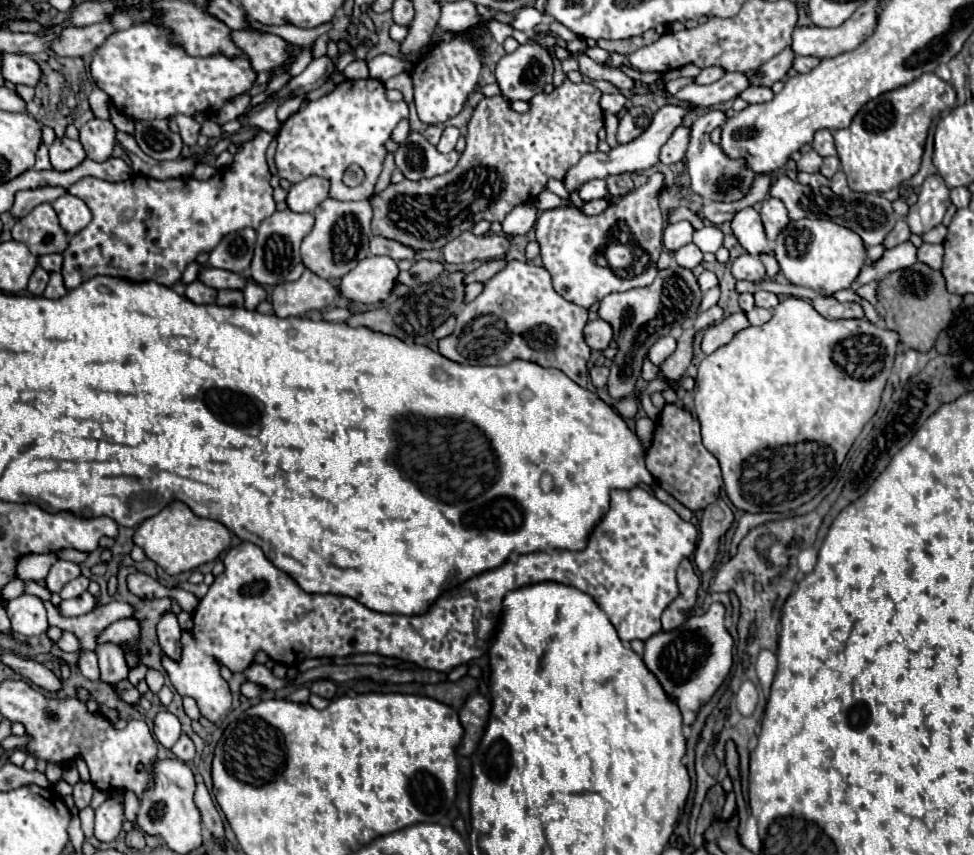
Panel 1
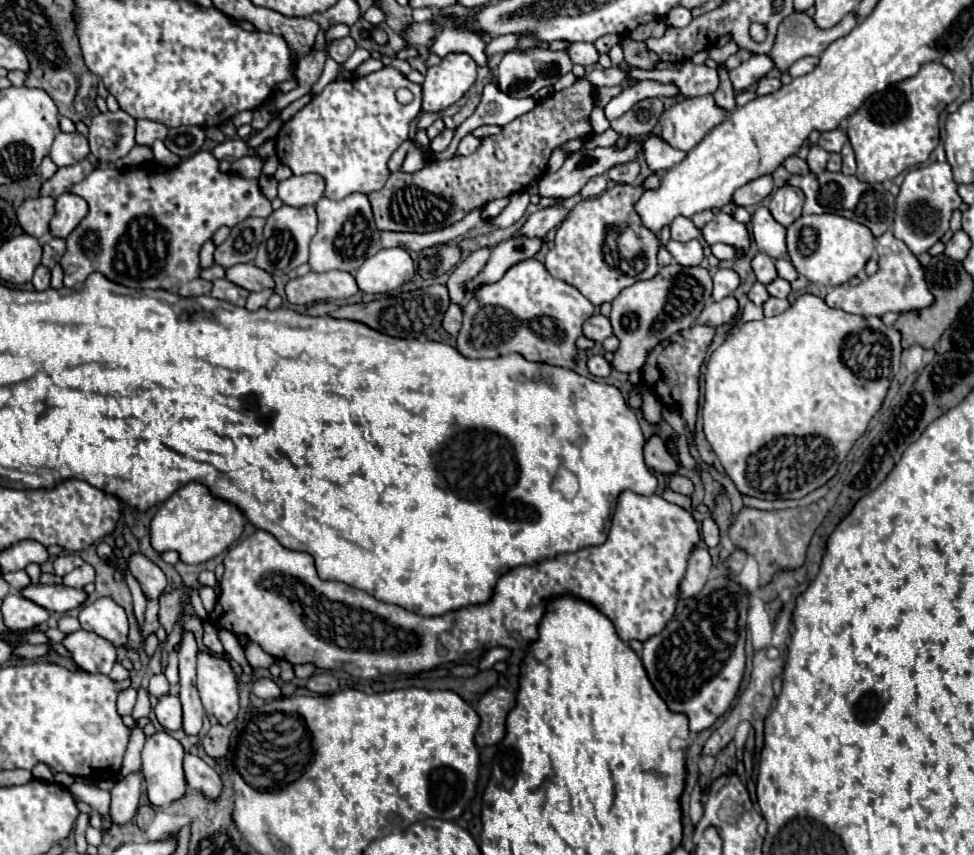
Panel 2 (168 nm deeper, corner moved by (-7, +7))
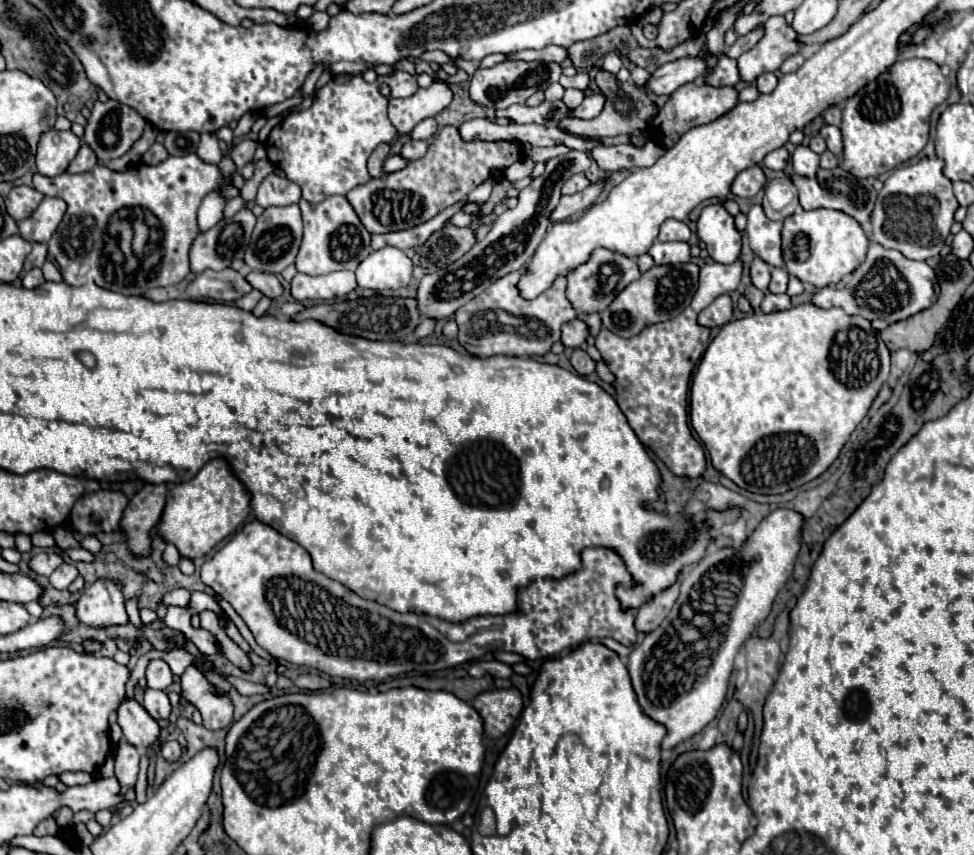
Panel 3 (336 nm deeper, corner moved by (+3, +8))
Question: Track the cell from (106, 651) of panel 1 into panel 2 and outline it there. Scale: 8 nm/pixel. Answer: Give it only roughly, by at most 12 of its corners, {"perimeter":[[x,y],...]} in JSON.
{"perimeter":[[109,597],[85,605],[81,629],[115,647],[127,643],[127,615]]}

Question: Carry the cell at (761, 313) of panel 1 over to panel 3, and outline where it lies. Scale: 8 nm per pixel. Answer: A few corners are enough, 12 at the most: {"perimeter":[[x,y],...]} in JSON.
{"perimeter":[[765,294],[761,312],[791,308],[787,294]]}

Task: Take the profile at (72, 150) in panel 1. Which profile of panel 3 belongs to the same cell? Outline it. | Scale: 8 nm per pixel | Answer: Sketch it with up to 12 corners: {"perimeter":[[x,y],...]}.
{"perimeter":[[51,128],[37,146],[37,170],[63,174],[81,140]]}

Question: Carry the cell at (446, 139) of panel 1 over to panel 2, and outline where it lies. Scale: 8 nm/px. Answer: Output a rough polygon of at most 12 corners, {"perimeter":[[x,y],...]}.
{"perimeter":[[443,129],[429,141],[429,149],[435,153],[445,151],[451,143],[453,131]]}

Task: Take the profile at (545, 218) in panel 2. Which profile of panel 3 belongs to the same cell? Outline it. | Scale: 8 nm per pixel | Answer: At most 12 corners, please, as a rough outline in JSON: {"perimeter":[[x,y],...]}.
{"perimeter":[[603,180],[579,194],[561,196],[549,222],[581,216],[603,190]]}

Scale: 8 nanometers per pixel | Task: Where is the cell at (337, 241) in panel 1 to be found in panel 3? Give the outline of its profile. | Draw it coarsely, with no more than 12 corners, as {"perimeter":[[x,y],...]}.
{"perimeter":[[345,196],[301,200],[299,272],[355,270],[371,234]]}

